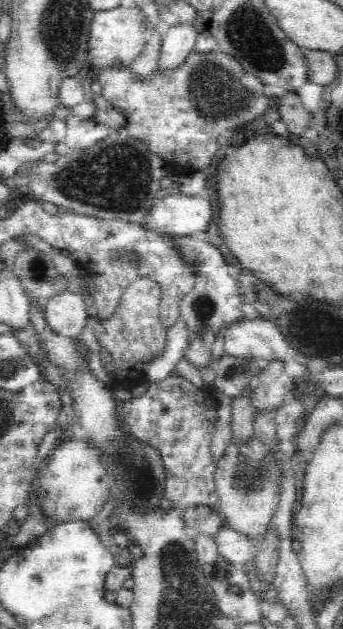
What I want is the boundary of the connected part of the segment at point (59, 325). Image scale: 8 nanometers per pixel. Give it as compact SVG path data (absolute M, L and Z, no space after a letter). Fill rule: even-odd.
M69 290L56 293L46 301L44 316L55 334L73 338L75 341L79 340L89 318L84 298Z

